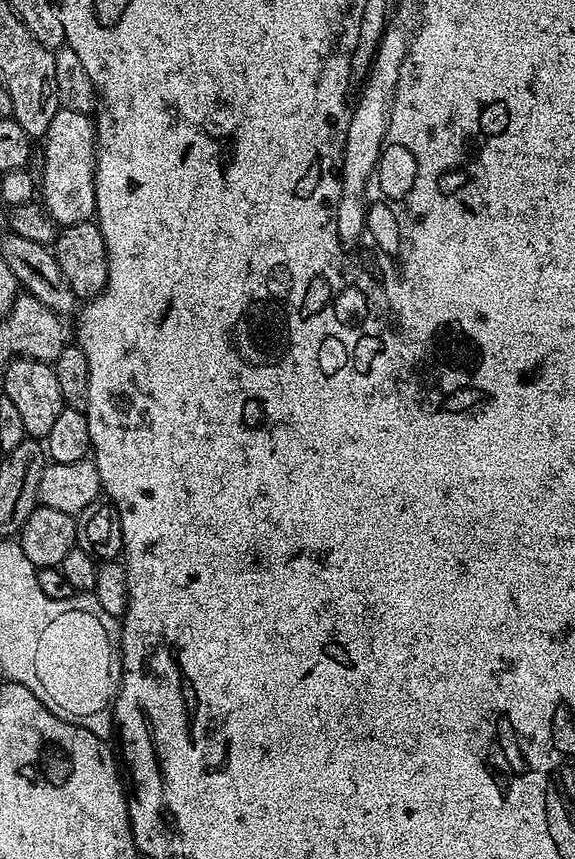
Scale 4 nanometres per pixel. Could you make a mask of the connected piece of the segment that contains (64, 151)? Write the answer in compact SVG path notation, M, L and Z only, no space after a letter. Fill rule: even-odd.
M61 108L58 110L58 114L54 114L54 119L50 122L48 127L48 135L43 137L42 149L45 156L45 176L39 193L42 195L42 203L45 210L52 215L52 219L56 221L57 225L69 228L74 226L78 222L86 222L92 220L96 215L96 125L92 116L86 114L78 114L78 110L66 110Z

